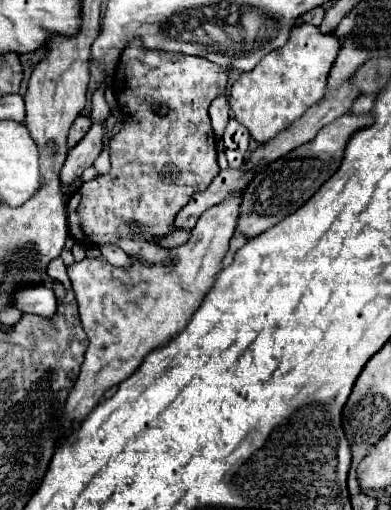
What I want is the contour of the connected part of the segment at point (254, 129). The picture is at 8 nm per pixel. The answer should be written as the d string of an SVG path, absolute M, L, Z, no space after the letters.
M299 24L283 48L263 56L253 72L241 74L233 84L229 94L231 116L241 122L259 144L269 142L301 118L303 110L323 98L327 76L339 50L341 44L335 34L323 34L313 24Z

